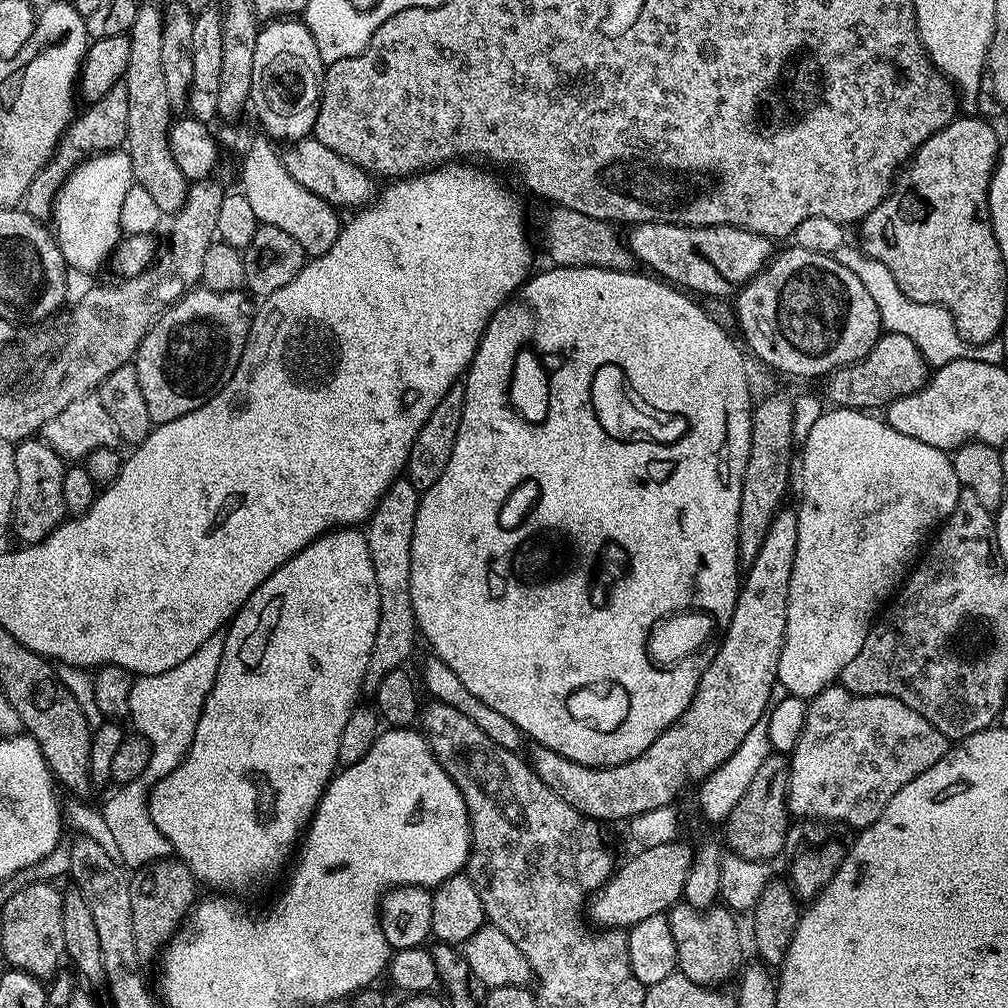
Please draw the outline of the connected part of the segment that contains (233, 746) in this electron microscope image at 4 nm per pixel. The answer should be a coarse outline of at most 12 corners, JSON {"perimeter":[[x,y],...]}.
{"perimeter":[[337,528],[232,617],[148,813],[232,894],[293,855],[377,630]]}

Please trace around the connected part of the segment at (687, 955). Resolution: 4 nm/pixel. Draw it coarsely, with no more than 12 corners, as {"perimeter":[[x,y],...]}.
{"perimeter":[[673,904],[676,967],[720,986],[737,975],[731,908]]}

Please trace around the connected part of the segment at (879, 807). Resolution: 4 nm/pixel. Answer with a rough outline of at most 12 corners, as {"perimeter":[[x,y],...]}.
{"perimeter":[[823,688],[788,811],[869,828],[947,754],[898,698]]}

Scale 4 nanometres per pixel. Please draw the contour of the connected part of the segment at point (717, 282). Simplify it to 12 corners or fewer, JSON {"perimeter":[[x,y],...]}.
{"perimeter":[[631,225],[633,261],[681,290],[731,297],[774,255],[734,226]]}

